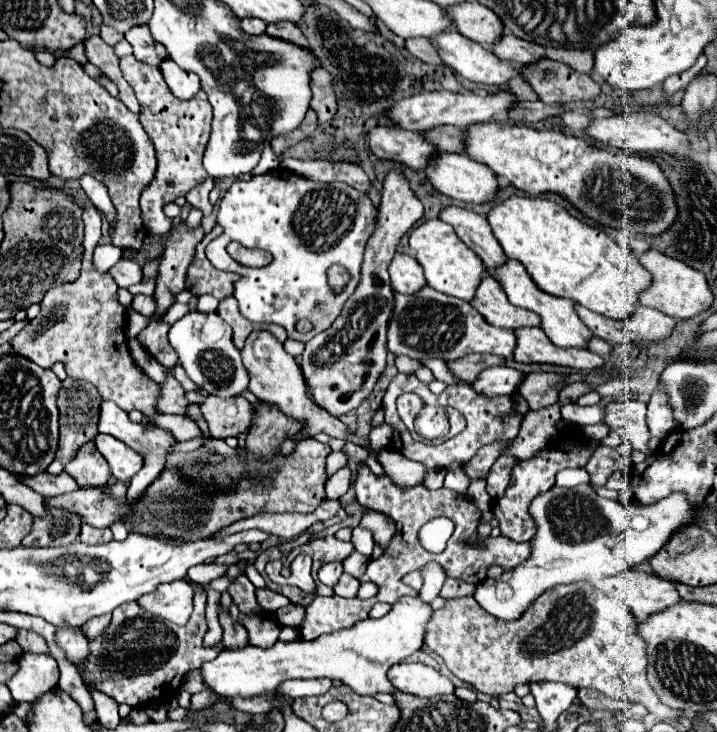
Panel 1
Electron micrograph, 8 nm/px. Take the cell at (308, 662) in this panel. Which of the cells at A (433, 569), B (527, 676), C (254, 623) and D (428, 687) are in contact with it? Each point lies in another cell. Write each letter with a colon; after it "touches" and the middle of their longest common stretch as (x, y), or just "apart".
A: touches (423, 599)
B: touches (426, 628)
C: touches (263, 647)
D: touches (389, 678)

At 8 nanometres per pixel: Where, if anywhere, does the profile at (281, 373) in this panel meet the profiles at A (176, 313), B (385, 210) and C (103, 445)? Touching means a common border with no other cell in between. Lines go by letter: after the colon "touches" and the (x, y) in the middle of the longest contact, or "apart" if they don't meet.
A: apart
B: touches (322, 407)
C: apart

